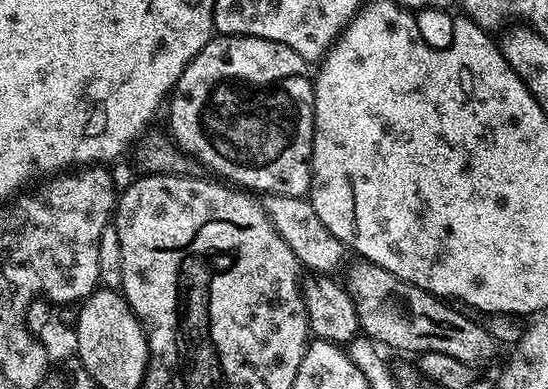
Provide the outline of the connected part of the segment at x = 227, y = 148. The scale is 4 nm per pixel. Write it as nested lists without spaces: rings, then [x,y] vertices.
[[[215,35],[202,47],[200,54],[196,54],[196,58],[192,58],[192,62],[188,62],[184,74],[180,74],[178,85],[175,86],[169,97],[169,135],[187,157],[193,158],[201,167],[203,164],[204,167],[211,168],[215,172],[211,172],[215,177],[221,178],[239,189],[249,190],[254,194],[262,192],[261,194],[272,196],[305,197],[310,190],[310,155],[314,149],[314,82],[312,72],[306,68],[309,68],[308,61],[300,58],[300,54],[296,50],[292,50],[280,42],[272,42],[268,38],[256,38],[255,36]]]

